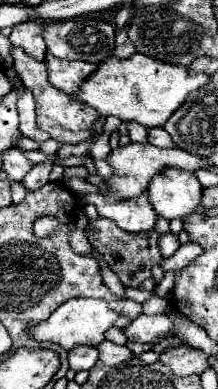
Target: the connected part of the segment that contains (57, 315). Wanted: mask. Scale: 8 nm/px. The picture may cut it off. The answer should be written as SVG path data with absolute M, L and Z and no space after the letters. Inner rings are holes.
M74 298L64 302L60 308L52 312L52 316L40 324L28 324L26 332L36 340L36 342L52 342L62 346L64 350L72 350L78 344L86 346L98 346L104 340L104 332L114 326L118 314L112 312L104 300L94 300L94 298Z

